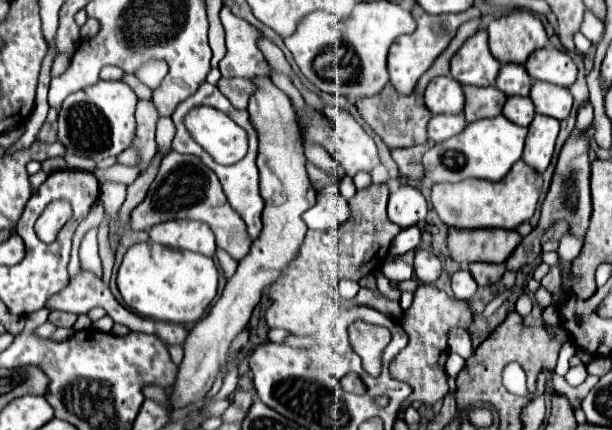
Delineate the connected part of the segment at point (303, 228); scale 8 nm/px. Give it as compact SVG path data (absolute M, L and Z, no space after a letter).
M253 79L253 83L257 85L257 93L251 97L251 123L259 137L257 169L261 175L261 197L265 201L265 209L261 215L263 231L259 239L251 245L249 255L239 263L237 273L227 283L221 299L201 321L197 321L183 345L185 359L179 365L177 381L171 389L171 403L175 409L205 399L219 373L221 363L225 361L231 341L251 319L251 311L261 299L261 289L273 283L281 275L281 271L297 257L307 233L307 225L301 215L315 205L315 189L311 187L305 171L307 159L303 155L301 133L289 97L281 89L277 89L271 79Z

